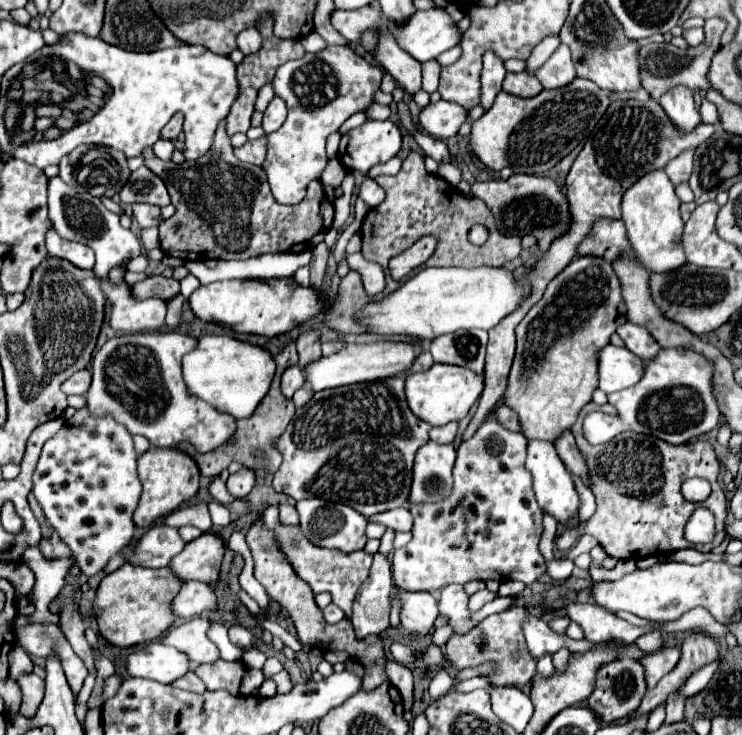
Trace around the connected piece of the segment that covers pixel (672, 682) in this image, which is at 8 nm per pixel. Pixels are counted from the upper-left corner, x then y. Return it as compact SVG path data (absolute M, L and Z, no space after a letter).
M693 633L683 641L683 649L681 649L681 659L675 665L675 669L671 673L667 673L653 689L647 691L647 695L643 697L643 703L639 707L639 711L633 715L641 715L651 711L657 703L665 701L669 697L671 691L675 691L677 687L681 687L695 671L699 671L701 667L713 663L719 659L719 651L717 651L717 643L705 635L705 633Z

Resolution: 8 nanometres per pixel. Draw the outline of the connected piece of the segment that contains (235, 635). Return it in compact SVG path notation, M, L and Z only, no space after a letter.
M233 625L233 627L229 629L229 639L231 639L231 643L237 645L237 647L241 647L243 651L249 651L251 645L253 645L249 637L255 637L255 635L253 635L251 631L239 627L239 625Z

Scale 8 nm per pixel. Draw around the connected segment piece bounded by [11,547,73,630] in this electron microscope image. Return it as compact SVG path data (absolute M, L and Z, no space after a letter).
M27 547L23 551L25 565L29 565L35 573L35 607L36 611L29 617L16 616L11 626L14 630L18 626L24 626L30 623L53 623L58 624L59 616L49 611L49 603L57 597L65 583L65 575L73 563L73 559L59 559L59 561L47 561L43 559L41 551L35 547Z

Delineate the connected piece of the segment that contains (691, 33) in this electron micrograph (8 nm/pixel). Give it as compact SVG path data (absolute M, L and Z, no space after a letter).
M687 29L687 31L683 31L683 37L687 39L687 43L691 45L691 47L697 47L699 43L703 43L705 41L705 33L703 33L703 29Z

